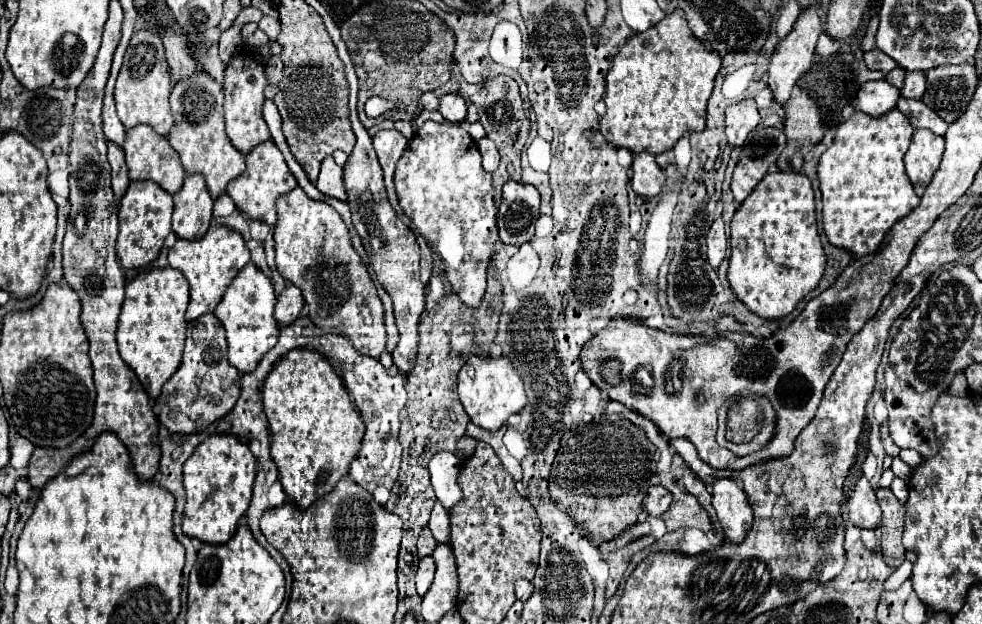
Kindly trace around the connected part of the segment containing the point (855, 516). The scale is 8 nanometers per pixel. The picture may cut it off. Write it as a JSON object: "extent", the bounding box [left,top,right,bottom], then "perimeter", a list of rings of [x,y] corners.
{"extent":[848,477,880,529],"perimeter":[[[866,477],[856,483],[856,489],[848,501],[848,519],[862,529],[876,529],[880,525],[880,507],[872,485]]]}

